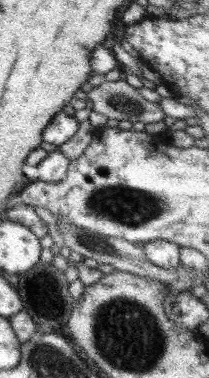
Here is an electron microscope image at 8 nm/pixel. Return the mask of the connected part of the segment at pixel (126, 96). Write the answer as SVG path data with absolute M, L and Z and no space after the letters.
M121 77L115 81L97 83L86 96L91 100L91 110L107 119L146 125L165 118L157 103L145 100L138 89L129 86Z

